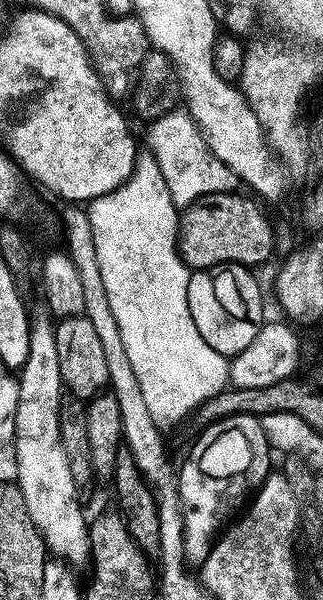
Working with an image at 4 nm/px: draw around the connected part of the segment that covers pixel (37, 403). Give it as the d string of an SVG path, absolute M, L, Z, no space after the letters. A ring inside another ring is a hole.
M45 306L31 316L29 326L29 357L19 372L21 401L17 407L17 478L23 498L27 498L27 510L31 510L31 522L37 529L54 557L70 566L88 565L93 554L89 541L90 521L85 521L81 509L82 497L71 478L71 466L61 441L61 406L63 385L59 370L59 349L55 347L55 320Z

